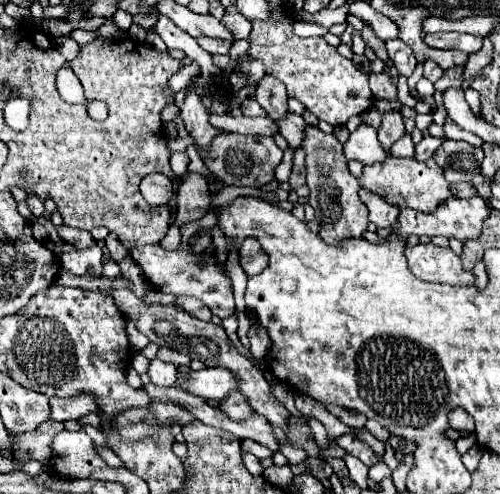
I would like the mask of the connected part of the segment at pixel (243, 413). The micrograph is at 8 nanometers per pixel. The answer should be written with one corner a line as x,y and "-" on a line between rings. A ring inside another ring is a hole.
235,391
235,393
231,393
227,399
223,399
221,405
219,405
219,409
221,409
223,413
227,413
233,421
243,421
243,419
249,417
251,413
255,413
253,407
249,405
249,401
247,401
239,391

